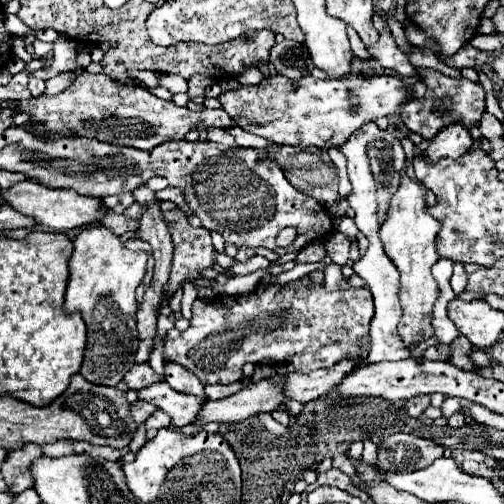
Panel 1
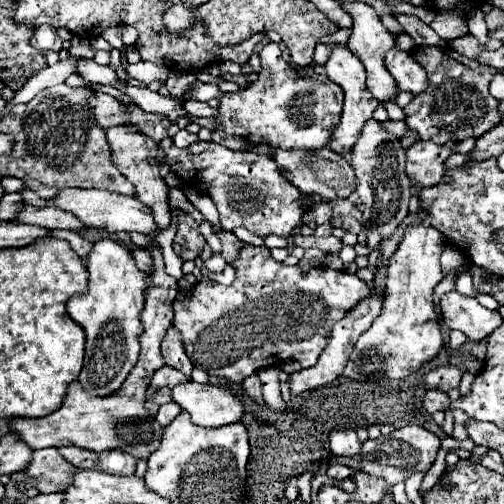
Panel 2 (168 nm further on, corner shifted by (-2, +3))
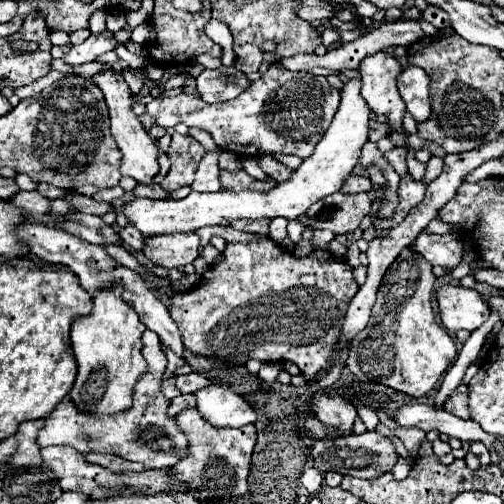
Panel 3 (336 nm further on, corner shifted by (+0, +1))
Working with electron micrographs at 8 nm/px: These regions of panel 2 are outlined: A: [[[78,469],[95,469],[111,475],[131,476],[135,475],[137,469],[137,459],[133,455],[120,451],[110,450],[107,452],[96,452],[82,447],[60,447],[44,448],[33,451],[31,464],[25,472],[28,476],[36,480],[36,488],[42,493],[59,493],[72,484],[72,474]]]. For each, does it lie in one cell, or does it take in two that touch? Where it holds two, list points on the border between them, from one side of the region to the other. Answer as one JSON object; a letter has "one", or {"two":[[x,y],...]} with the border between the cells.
{"A":{"two":[[58,448],[58,452],[75,468]]}}

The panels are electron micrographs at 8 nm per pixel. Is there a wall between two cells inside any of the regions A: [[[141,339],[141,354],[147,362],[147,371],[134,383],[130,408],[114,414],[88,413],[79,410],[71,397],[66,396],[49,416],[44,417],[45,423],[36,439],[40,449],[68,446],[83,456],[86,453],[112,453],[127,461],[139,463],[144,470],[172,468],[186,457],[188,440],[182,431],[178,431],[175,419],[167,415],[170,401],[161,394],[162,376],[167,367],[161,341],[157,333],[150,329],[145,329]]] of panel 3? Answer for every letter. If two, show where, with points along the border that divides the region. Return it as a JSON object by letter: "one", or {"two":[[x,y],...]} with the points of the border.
{"A":"one"}

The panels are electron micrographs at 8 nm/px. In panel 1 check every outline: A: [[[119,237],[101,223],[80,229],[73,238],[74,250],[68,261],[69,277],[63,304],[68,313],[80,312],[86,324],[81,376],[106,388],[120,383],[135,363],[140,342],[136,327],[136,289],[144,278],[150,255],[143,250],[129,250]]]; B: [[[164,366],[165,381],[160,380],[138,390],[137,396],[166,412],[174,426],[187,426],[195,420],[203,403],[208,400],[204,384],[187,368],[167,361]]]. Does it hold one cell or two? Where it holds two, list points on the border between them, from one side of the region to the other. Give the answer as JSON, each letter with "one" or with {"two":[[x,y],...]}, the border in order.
{"A":"one","B":{"two":[[165,380],[175,390],[191,393],[203,402]]}}

